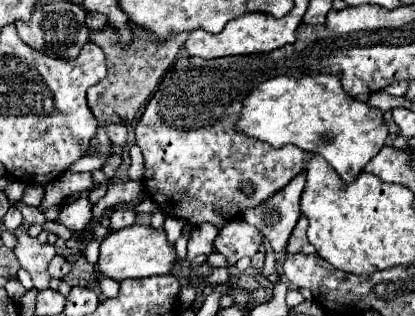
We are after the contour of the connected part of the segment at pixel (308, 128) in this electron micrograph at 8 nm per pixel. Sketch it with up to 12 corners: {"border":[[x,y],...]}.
{"border":[[340,74],[276,76],[238,130],[356,180],[388,138]]}

